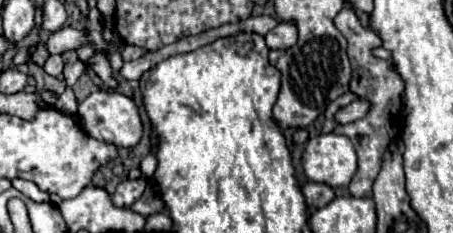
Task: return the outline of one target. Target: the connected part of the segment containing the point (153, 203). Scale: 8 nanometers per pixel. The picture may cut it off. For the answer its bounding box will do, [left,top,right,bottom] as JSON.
[131,185,163,217]

